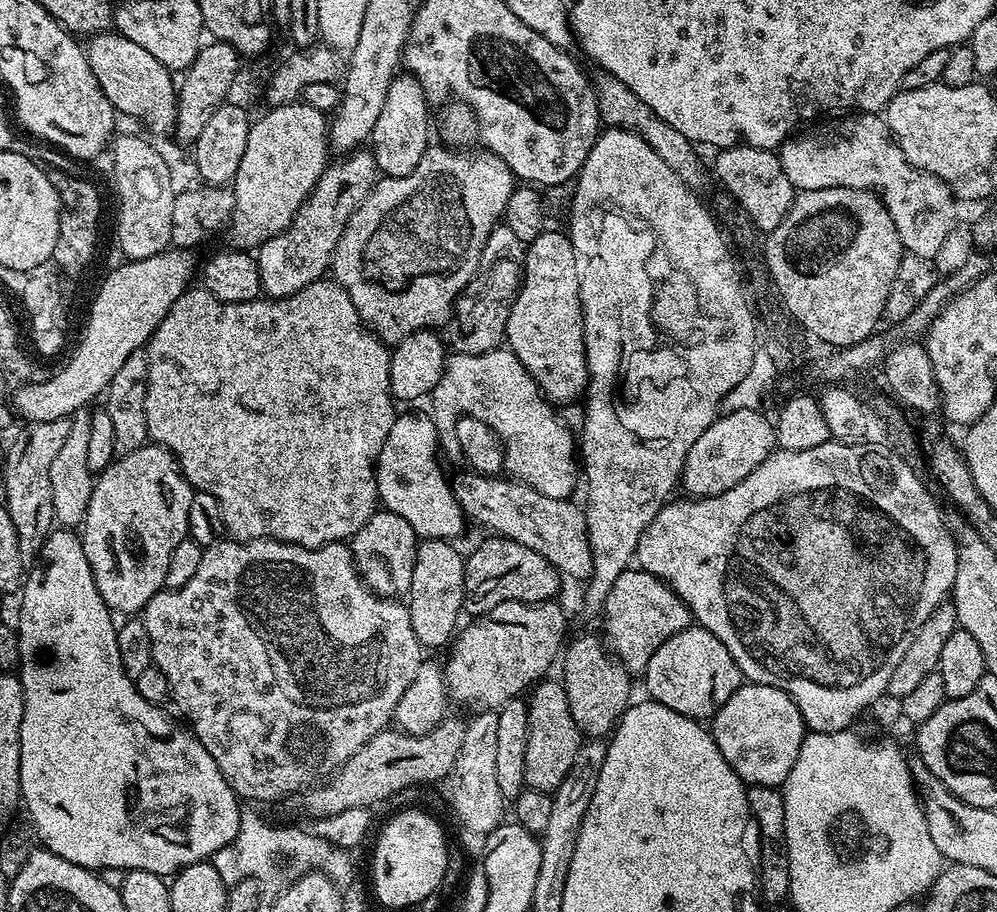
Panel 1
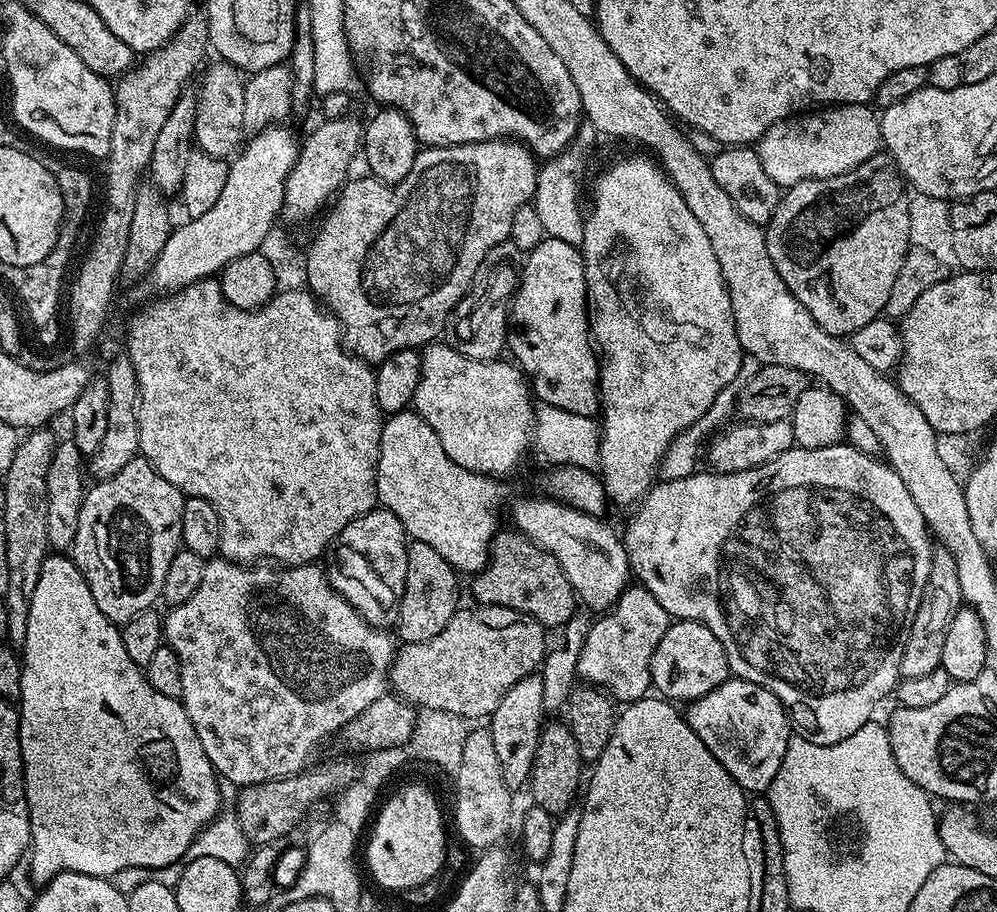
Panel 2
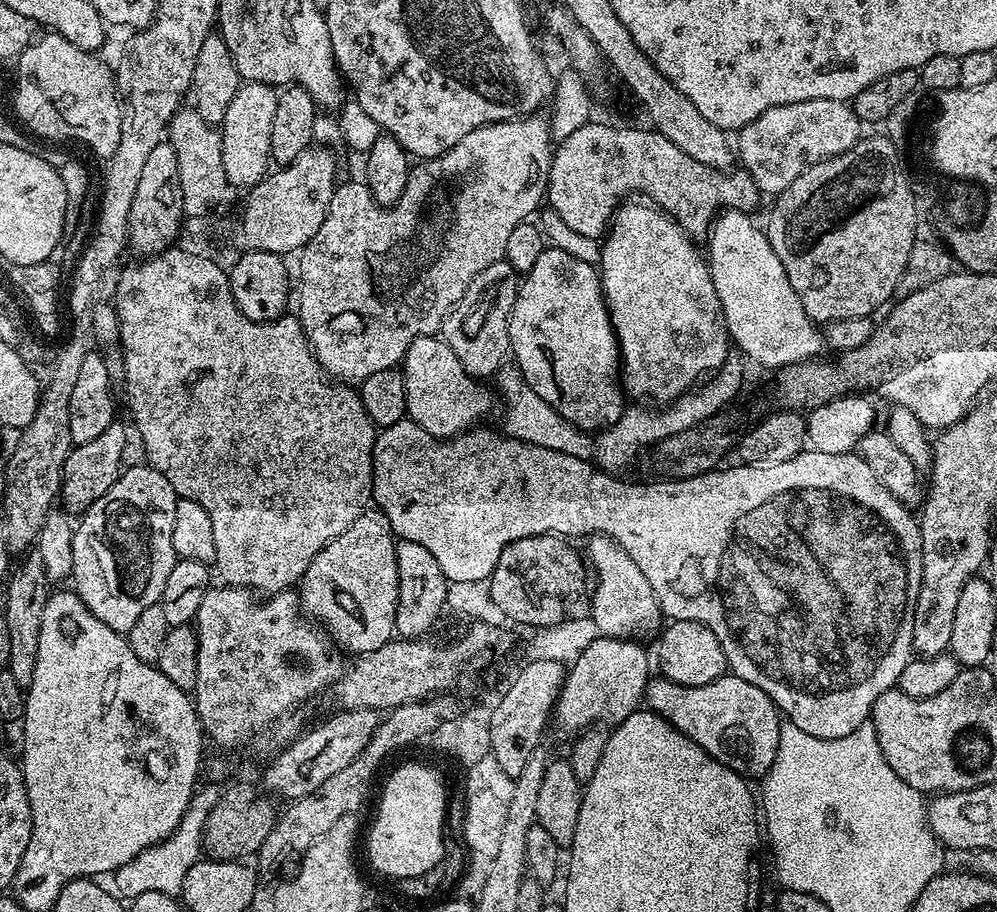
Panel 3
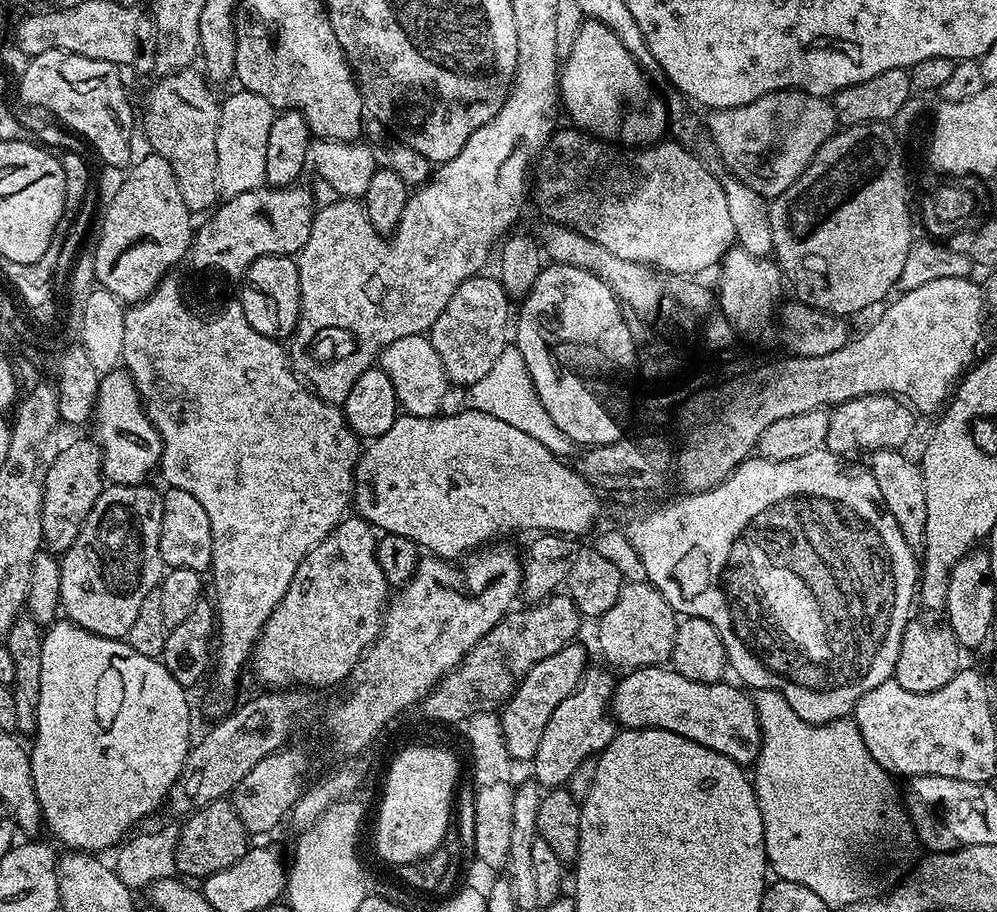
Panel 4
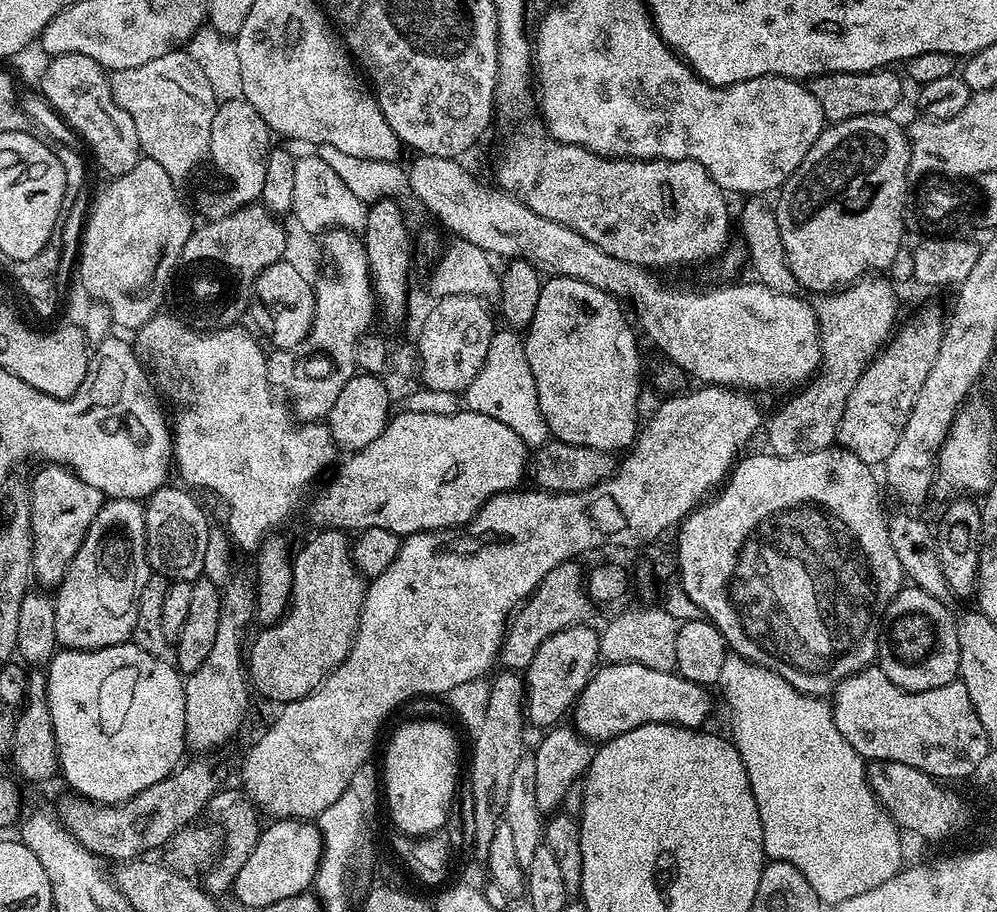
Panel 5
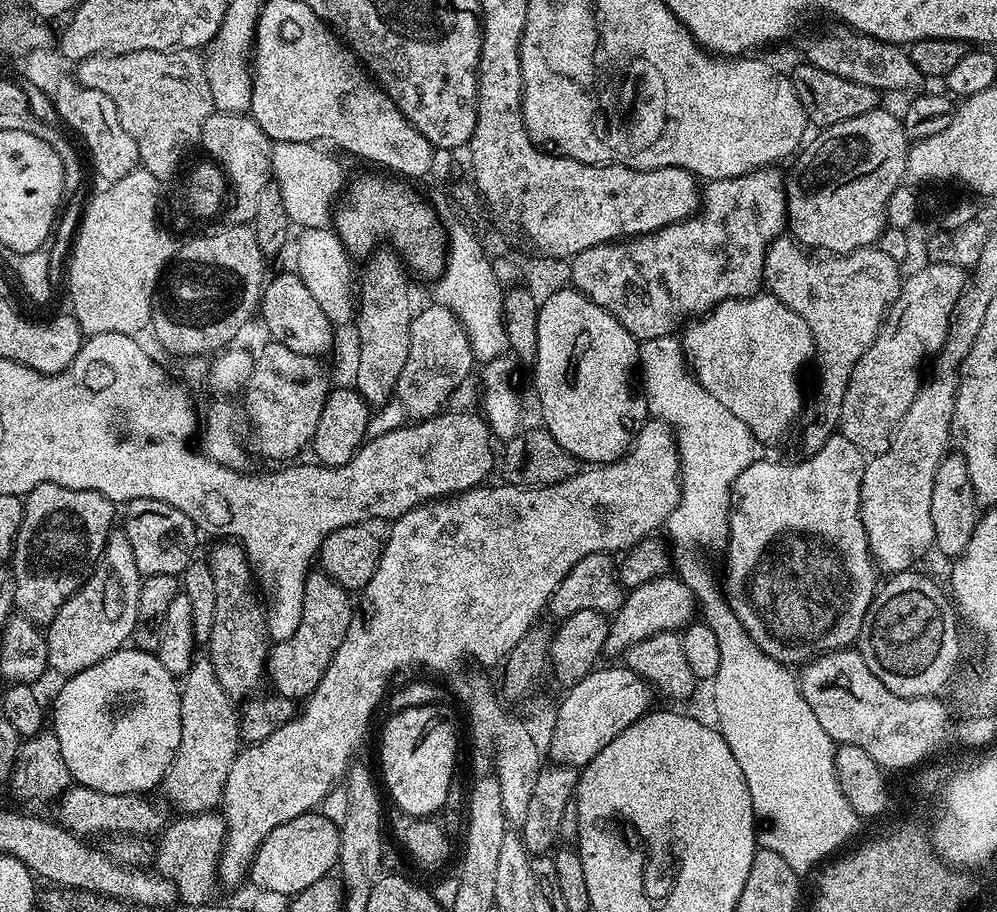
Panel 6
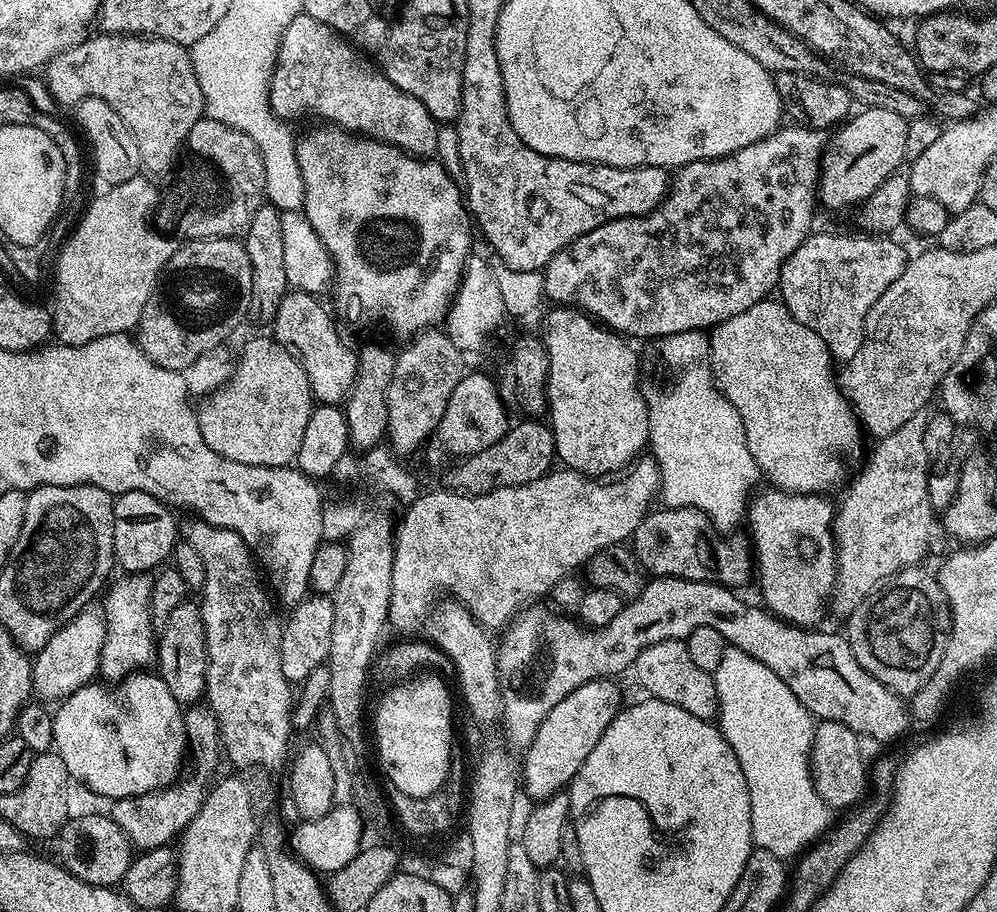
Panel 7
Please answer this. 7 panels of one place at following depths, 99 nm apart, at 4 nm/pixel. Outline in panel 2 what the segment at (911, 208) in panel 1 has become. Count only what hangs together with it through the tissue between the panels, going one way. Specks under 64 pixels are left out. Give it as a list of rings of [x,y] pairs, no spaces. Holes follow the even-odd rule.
[[[841,104],[828,106],[823,110],[808,110],[799,118],[774,122],[770,130],[766,130],[766,134],[762,134],[762,138],[756,141],[754,147],[762,162],[762,170],[770,174],[772,184],[781,184],[781,189],[787,190],[803,180],[825,180],[838,174],[846,174],[877,155],[882,148],[880,121],[877,113],[868,104]]]

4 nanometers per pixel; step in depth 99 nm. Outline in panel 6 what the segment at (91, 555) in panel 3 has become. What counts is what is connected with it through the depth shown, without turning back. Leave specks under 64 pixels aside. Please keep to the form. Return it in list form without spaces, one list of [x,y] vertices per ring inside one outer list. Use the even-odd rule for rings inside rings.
[[[112,531],[104,553],[89,571],[84,583],[46,625],[49,669],[57,668],[61,677],[67,678],[125,647],[132,640],[141,579],[130,542],[123,531]]]

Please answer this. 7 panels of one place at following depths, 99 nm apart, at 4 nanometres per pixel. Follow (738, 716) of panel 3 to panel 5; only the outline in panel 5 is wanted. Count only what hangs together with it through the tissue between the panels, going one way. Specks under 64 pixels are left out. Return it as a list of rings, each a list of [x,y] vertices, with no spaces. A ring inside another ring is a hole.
[[[605,663],[597,667],[592,680],[582,690],[574,705],[574,727],[585,740],[603,742],[612,740],[626,730],[647,724],[677,724],[683,728],[703,729],[712,712],[709,689],[690,682],[673,670],[650,670],[650,666]]]

